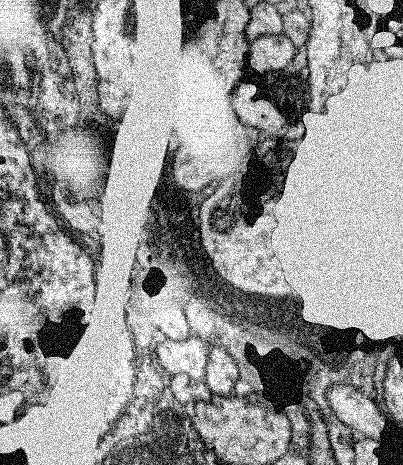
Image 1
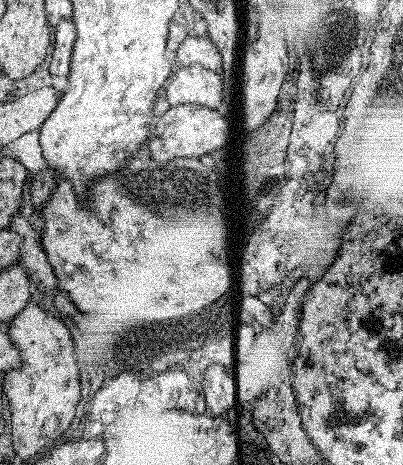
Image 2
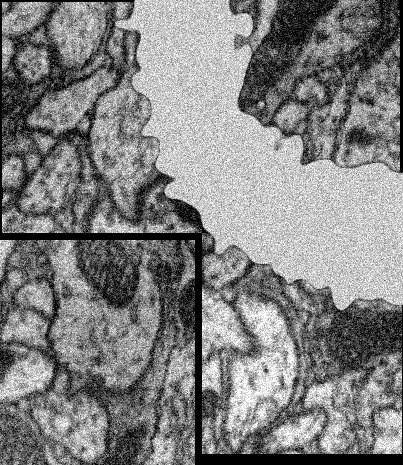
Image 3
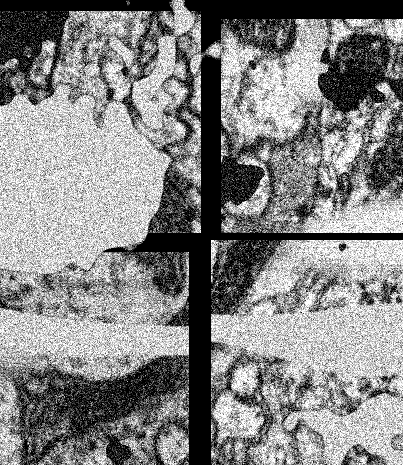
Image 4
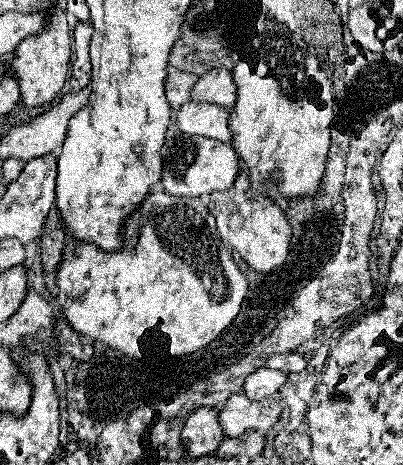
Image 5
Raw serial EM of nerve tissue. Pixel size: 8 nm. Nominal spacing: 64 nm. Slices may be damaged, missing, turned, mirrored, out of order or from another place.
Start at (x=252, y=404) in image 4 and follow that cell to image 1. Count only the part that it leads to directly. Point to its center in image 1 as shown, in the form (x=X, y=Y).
(x=189, y=358)

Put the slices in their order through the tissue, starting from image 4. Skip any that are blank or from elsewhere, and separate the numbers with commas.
4, 2, 3, 5, 1

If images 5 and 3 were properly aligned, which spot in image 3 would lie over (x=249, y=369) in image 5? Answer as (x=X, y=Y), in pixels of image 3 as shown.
(x=279, y=104)

